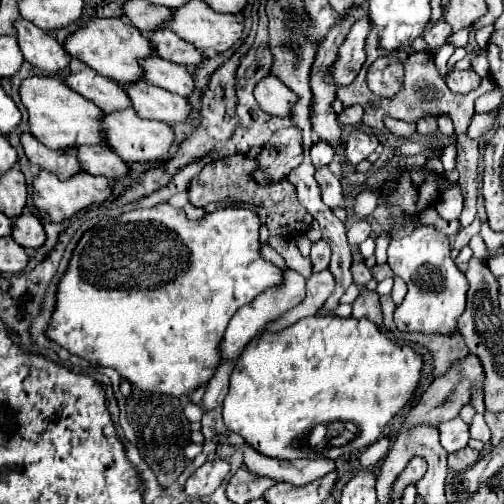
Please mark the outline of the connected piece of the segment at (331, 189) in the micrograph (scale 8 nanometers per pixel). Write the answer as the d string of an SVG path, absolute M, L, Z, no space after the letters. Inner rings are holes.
M330 168L318 170L316 180L322 186L322 198L328 208L346 208L346 198L342 190L342 182L330 172Z

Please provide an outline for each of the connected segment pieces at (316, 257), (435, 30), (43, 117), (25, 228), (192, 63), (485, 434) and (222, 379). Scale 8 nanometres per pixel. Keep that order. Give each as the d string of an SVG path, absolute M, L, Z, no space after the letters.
M326 240L314 242L312 244L312 252L310 252L314 272L320 272L320 270L328 268L330 266L330 256L332 256L332 246Z
M442 20L438 24L428 24L424 30L424 40L428 44L428 52L436 54L438 48L448 44L450 36L452 36L452 28L448 24L444 24Z
M34 76L26 78L20 86L22 104L28 110L28 124L32 136L36 136L44 146L52 150L68 150L78 146L94 146L104 142L104 134L100 132L100 122L104 112L88 98L74 92L60 78Z
M22 214L20 218L14 218L12 238L26 250L36 250L44 246L46 232L44 232L42 222L34 214Z
M160 28L150 36L156 54L164 60L188 66L188 68L198 68L200 64L206 62L206 56L196 50L196 46L184 42L180 36L176 36L172 30L168 28Z
M476 414L476 416L474 416L474 420L472 420L472 424L470 424L470 434L472 434L472 438L478 438L478 440L482 440L484 444L490 444L492 434L490 434L490 430L488 430L482 414Z
M222 360L222 364L218 366L214 378L208 382L208 388L206 388L206 394L204 394L204 400L202 400L202 408L204 410L210 410L210 408L216 408L222 404L222 400L226 398L228 394L228 382L230 382L230 374L234 370L234 362L236 360Z

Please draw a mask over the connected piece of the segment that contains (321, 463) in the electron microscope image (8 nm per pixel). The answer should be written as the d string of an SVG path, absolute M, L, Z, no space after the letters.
M248 444L244 446L244 466L258 476L268 476L278 482L290 482L298 486L320 480L324 474L336 470L336 462L330 458L304 458L288 462L280 458L268 458Z

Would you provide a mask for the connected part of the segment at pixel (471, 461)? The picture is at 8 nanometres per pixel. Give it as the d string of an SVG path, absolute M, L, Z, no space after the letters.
M468 446L468 448L464 448L464 450L456 452L456 454L448 454L448 470L464 472L470 466L474 466L478 462L478 458L480 458L480 452Z

